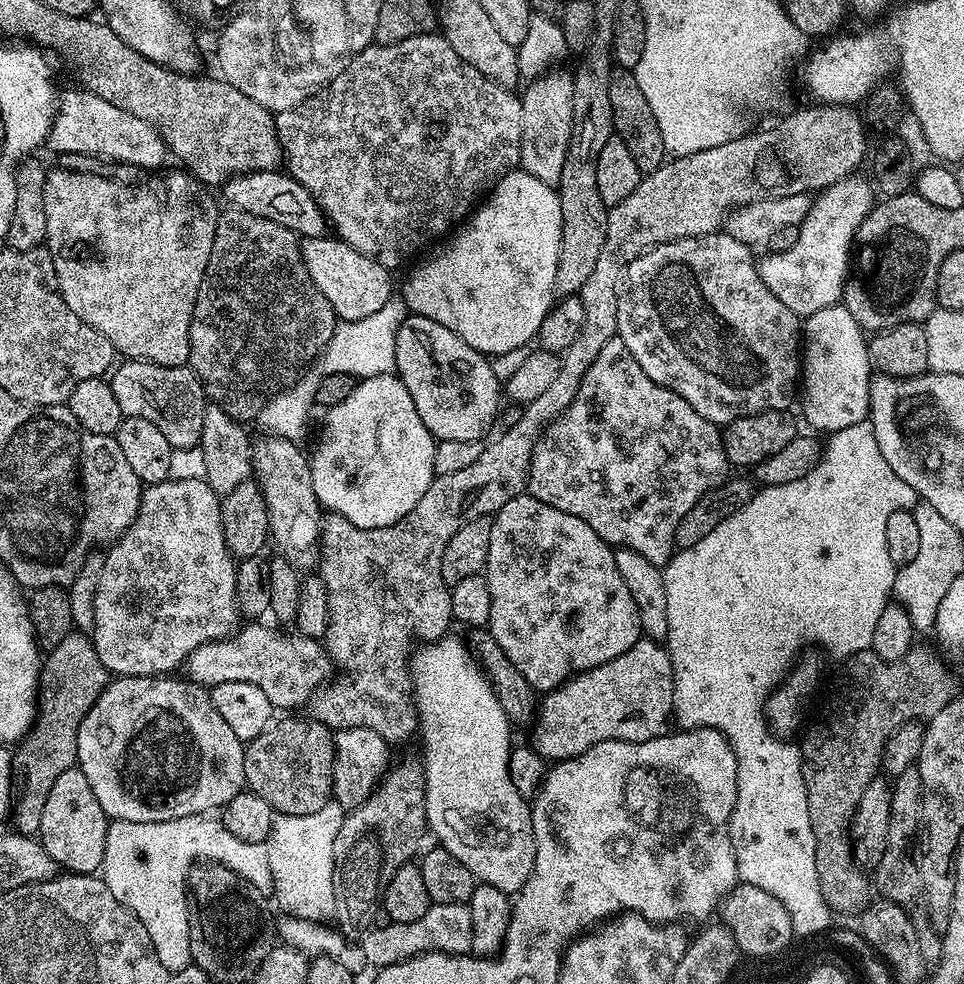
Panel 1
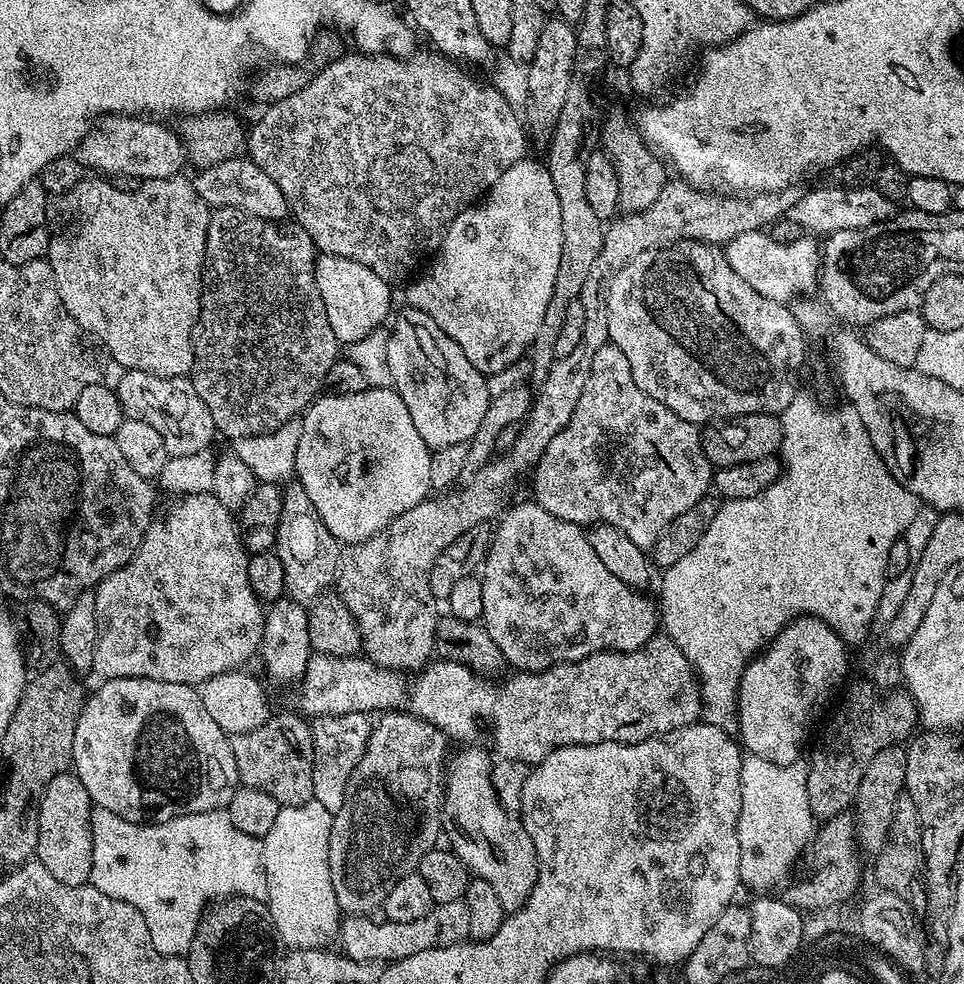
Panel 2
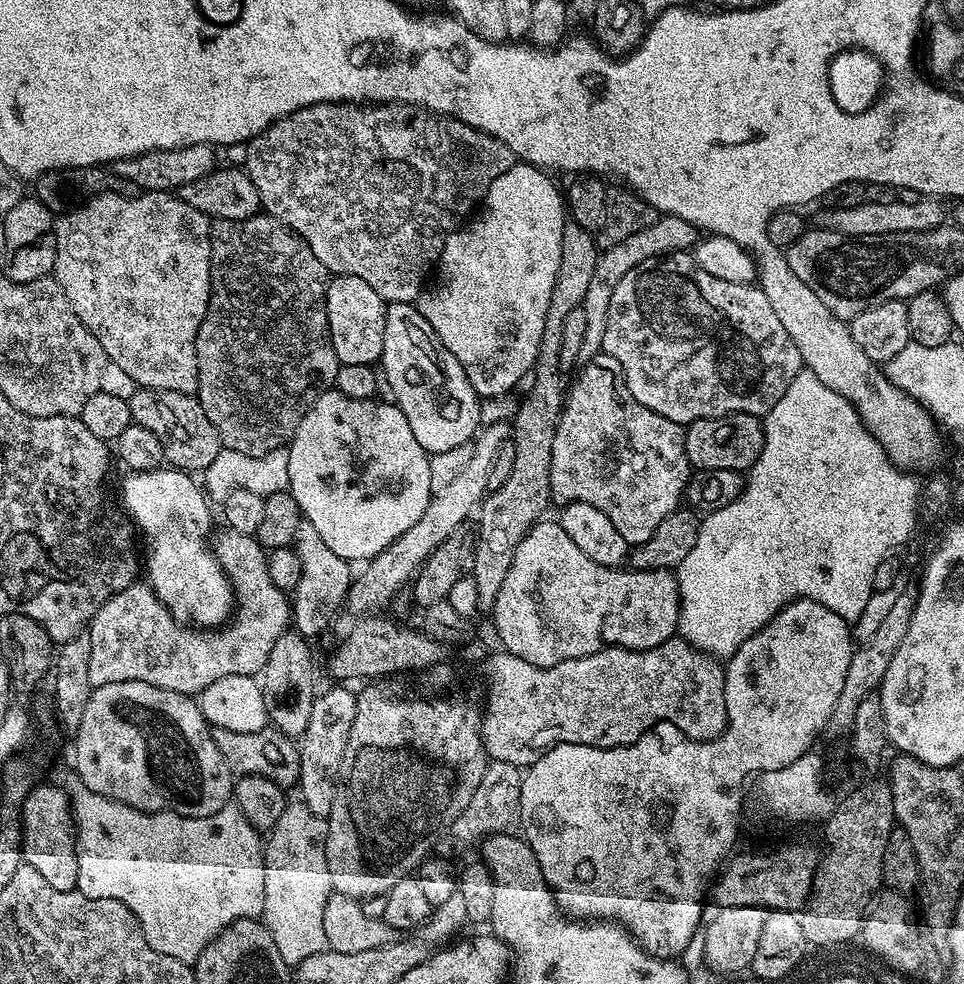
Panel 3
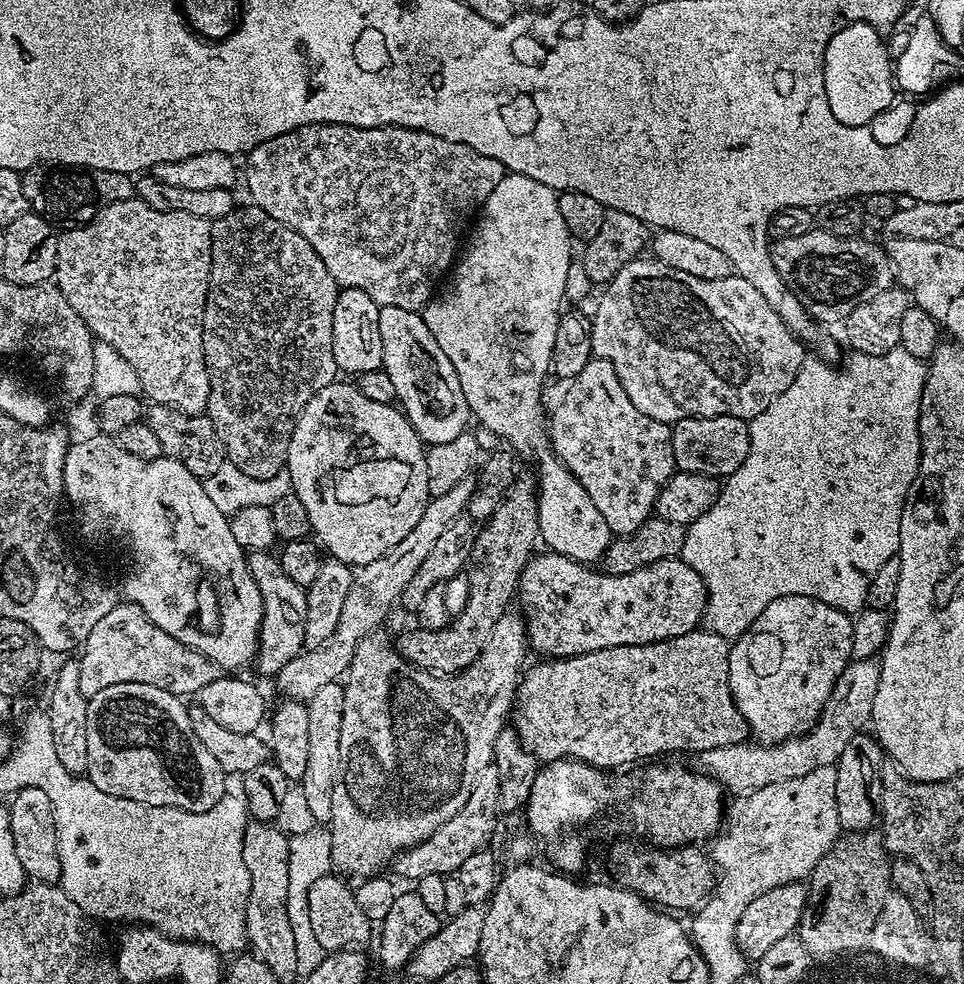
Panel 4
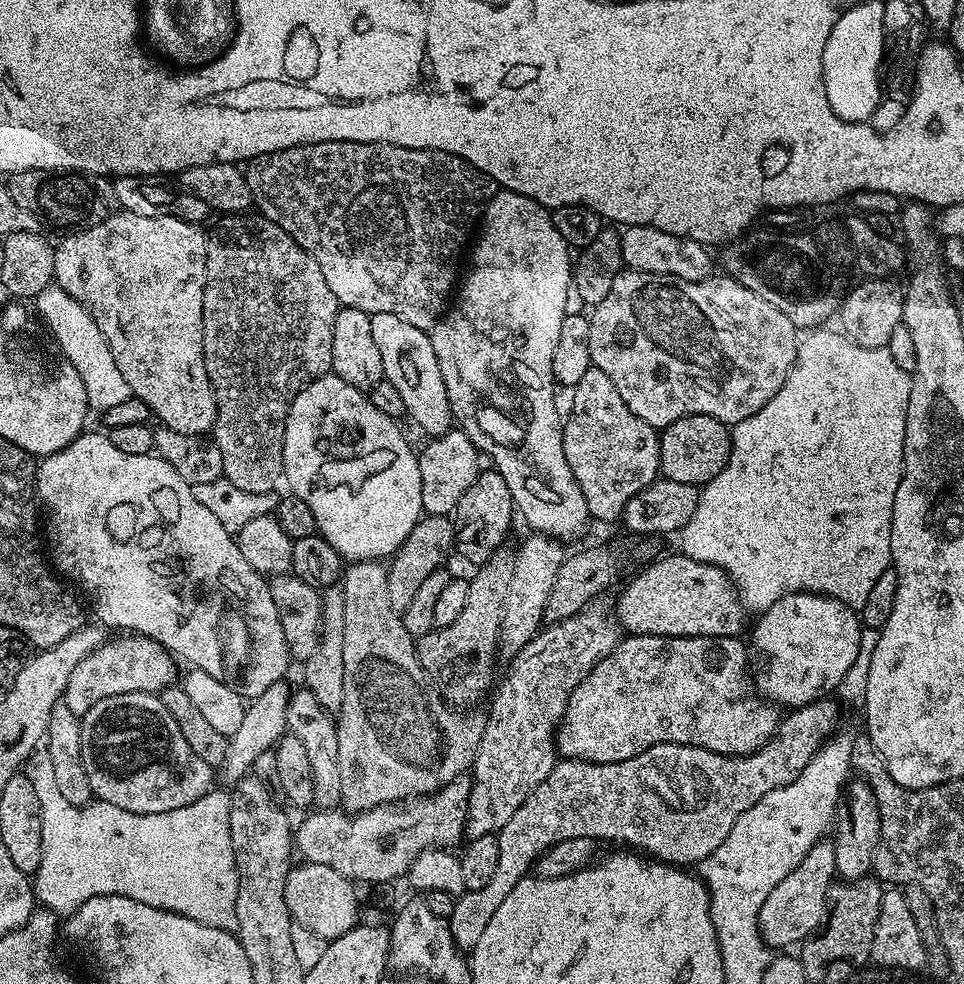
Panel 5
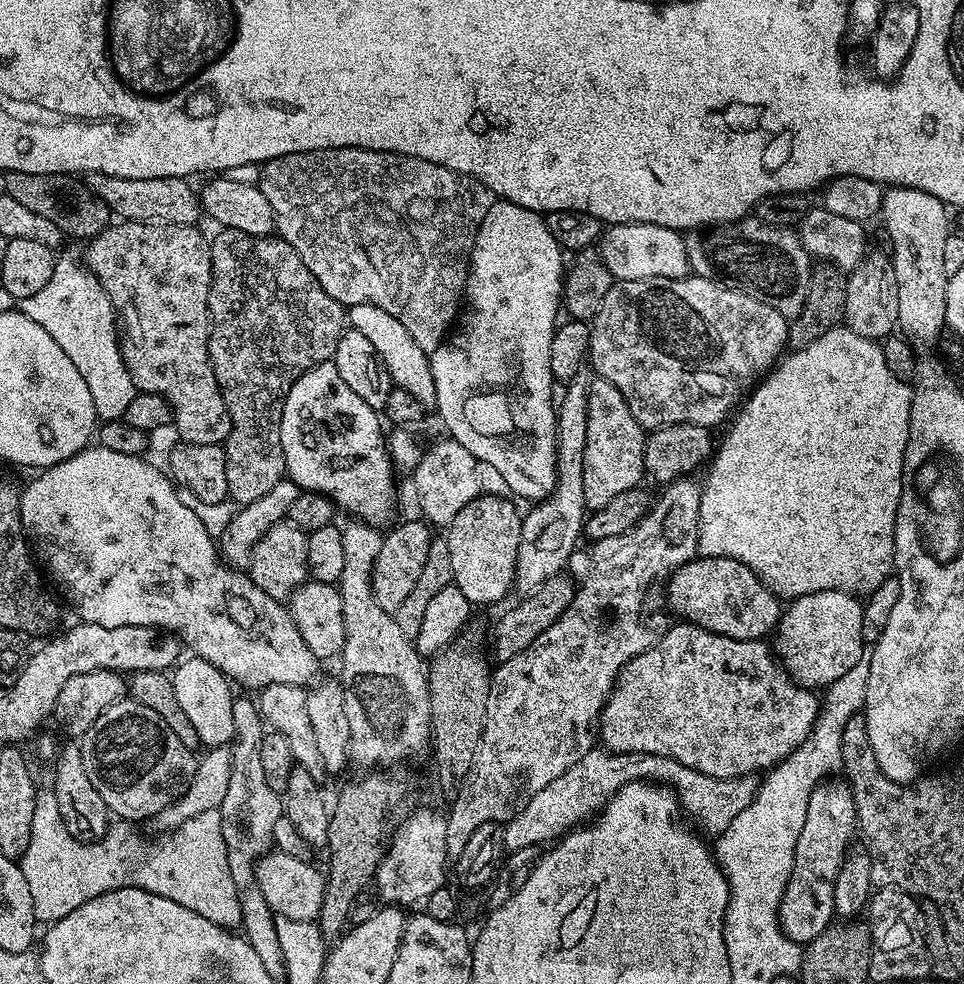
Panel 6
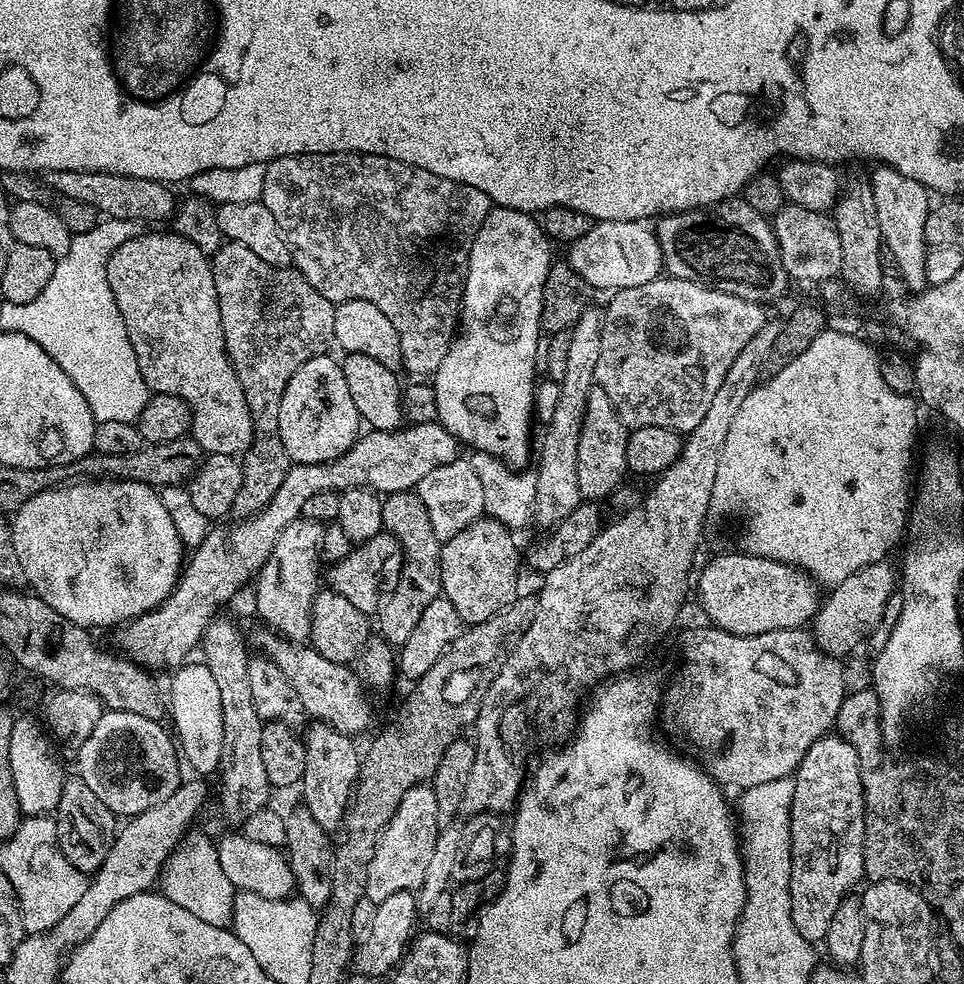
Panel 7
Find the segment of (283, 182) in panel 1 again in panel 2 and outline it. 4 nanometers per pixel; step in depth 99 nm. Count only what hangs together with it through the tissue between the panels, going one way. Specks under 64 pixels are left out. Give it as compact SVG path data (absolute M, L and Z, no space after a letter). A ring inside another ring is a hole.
M237 158L218 162L209 168L201 168L195 173L194 183L202 202L206 202L209 209L233 208L242 210L251 216L257 216L263 220L275 220L284 222L289 219L290 209L282 190L278 190L278 182L270 178L250 158Z

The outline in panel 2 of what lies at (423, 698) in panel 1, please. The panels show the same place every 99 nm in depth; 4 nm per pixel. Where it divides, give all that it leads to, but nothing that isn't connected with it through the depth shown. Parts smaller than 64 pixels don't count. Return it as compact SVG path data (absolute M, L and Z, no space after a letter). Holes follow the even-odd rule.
M464 748L453 755L446 764L446 787L442 805L442 828L446 833L447 843L468 866L468 871L475 879L490 882L494 886L494 894L498 894L498 902L502 902L505 913L517 912L528 900L530 890L536 885L538 862L534 842L530 842L530 834L526 834L523 824L507 808L503 808L496 796L496 787L492 784L493 757L480 748Z

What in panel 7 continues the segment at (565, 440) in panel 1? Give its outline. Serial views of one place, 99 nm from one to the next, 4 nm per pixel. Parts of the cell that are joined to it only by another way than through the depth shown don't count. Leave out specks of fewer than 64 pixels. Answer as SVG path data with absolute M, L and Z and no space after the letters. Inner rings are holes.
M592 387L590 398L586 398L586 414L582 422L582 434L578 438L578 486L580 495L585 501L600 502L600 499L611 497L617 488L625 483L624 476L629 475L626 462L626 446L628 445L629 427L623 424L614 410L614 402L610 402L610 394L606 390Z

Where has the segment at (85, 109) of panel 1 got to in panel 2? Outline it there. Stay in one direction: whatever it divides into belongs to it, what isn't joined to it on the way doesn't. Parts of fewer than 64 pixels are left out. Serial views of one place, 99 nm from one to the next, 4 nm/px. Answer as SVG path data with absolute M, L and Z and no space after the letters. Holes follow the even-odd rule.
M113 116L100 129L89 131L88 137L81 142L74 156L85 169L93 168L93 173L103 174L108 178L129 176L141 182L145 180L165 180L171 176L179 176L185 171L184 164L188 160L188 151L184 149L184 141L175 131L167 128L167 123L156 118L139 118L136 116Z

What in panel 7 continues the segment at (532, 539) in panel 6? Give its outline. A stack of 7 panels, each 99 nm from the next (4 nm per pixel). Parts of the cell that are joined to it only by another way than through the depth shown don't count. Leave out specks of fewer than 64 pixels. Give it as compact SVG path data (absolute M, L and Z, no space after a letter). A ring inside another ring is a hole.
M589 306L582 310L582 318L571 331L570 347L566 354L566 374L558 381L560 397L552 408L552 417L548 420L548 429L544 432L544 441L539 441L538 456L540 452L540 470L535 471L537 496L534 502L532 515L535 523L540 523L544 530L551 530L564 521L579 504L582 503L580 487L578 486L578 438L582 434L582 422L586 414L586 398L590 398L590 390L596 382L596 371L598 370L598 357L602 351L602 319L601 309Z

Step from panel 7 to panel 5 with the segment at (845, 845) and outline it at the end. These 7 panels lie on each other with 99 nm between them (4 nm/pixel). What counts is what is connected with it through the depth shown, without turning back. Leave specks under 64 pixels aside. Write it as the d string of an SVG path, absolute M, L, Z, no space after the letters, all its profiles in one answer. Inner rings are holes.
M821 839L798 862L798 866L770 894L766 894L766 902L762 902L762 910L758 914L760 937L773 950L788 950L791 944L799 945L807 936L813 935L824 923L828 911L828 890L836 876L834 862L834 846L832 840Z

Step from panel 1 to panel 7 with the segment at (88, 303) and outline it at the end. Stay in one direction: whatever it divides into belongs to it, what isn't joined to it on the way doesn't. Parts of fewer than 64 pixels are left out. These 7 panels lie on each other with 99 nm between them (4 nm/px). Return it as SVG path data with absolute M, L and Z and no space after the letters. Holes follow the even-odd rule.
M175 231L147 232L122 242L108 258L110 290L126 322L130 346L134 346L134 358L138 358L138 370L142 370L142 378L153 393L174 394L190 406L190 436L198 442L201 453L243 457L252 444L254 422L250 418L250 406L246 406L246 394L242 394L242 382L238 382L224 348L224 331L209 253L185 236L176 235Z

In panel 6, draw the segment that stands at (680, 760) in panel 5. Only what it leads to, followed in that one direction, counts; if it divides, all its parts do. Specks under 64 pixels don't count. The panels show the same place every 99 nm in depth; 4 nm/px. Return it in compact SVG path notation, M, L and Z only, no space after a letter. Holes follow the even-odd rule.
M594 746L582 759L574 762L570 770L558 774L550 786L542 786L542 790L538 790L538 794L526 802L526 806L517 812L513 820L503 825L505 849L525 848L531 844L544 846L558 840L573 828L591 821L614 793L633 782L659 782L670 786L676 793L681 809L687 815L689 812L700 823L698 828L701 833L712 838L724 833L730 822L734 822L734 818L746 810L746 806L755 798L758 787L755 775L739 776L737 780L719 780L687 768L669 756L644 752L609 752L603 747Z

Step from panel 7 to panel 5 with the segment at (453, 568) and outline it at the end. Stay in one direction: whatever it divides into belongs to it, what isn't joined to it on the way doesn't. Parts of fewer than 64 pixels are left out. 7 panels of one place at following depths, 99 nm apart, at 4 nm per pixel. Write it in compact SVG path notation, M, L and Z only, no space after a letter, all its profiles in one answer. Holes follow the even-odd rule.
M495 469L481 471L470 489L458 500L458 506L452 515L456 525L456 550L473 565L479 566L489 559L501 547L515 517L515 504L506 480Z

